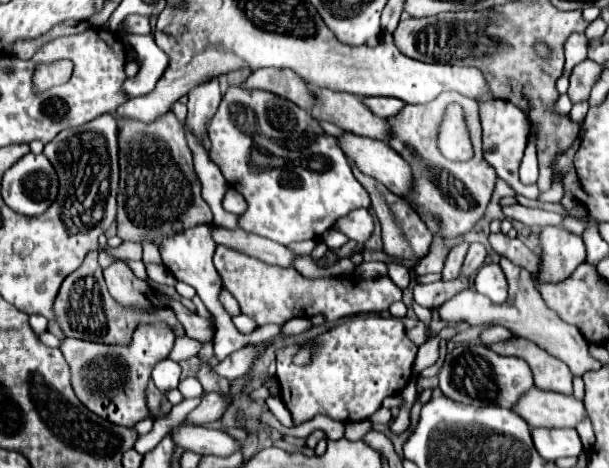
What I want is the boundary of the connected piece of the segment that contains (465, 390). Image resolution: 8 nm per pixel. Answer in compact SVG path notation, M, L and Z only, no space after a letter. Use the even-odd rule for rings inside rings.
M481 342L457 346L445 356L445 362L439 370L439 388L441 392L457 402L473 406L503 406L513 408L513 404L533 386L533 376L525 360L509 358L491 352Z

